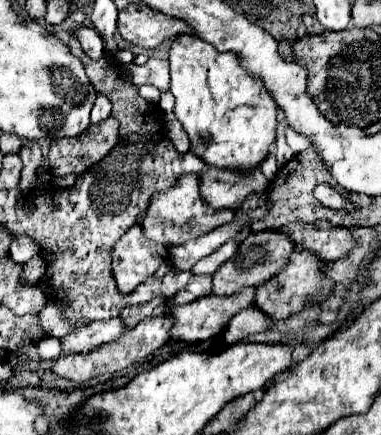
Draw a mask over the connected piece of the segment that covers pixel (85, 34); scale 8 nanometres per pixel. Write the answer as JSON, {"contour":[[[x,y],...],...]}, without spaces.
{"contour":[[[77,28],[75,34],[79,36],[83,50],[87,52],[87,56],[91,56],[91,60],[99,60],[103,56],[103,46],[101,46],[101,38],[93,28]]]}

